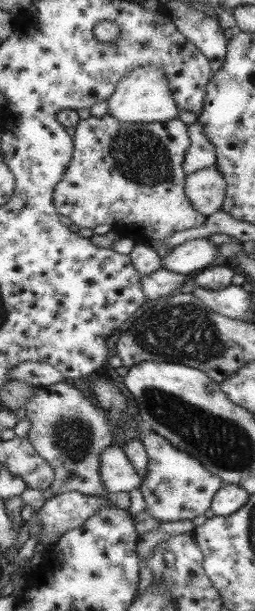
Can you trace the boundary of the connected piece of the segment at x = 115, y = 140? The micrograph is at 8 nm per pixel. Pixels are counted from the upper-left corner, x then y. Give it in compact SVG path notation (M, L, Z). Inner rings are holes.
M107 113L102 117L90 115L84 120L79 120L72 136L73 151L71 159L63 172L61 181L54 187L52 201L56 213L69 217L71 223L77 225L79 228L93 229L94 227L97 227L97 225L110 225L120 238L127 237L131 238L136 243L145 243L146 245L149 245L156 251L156 254L161 259L161 257L164 257L172 250L172 248L164 244L167 237L176 231L197 227L198 225L201 225L205 219L191 208L191 204L186 200L184 194L184 177L186 176L186 173L182 170L182 165L186 149L190 144L187 126L187 124L181 122L178 118L162 122L124 122Z

